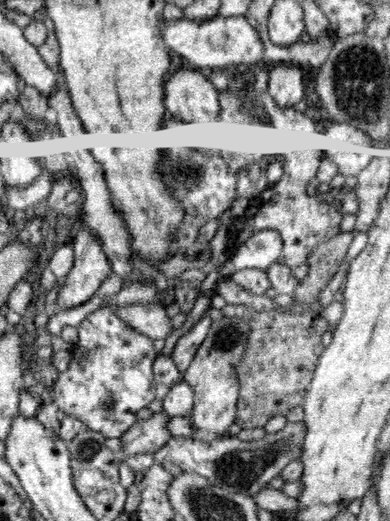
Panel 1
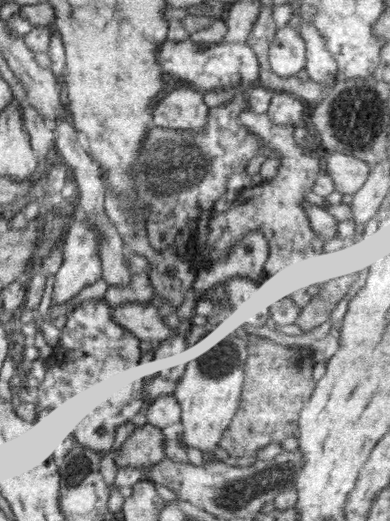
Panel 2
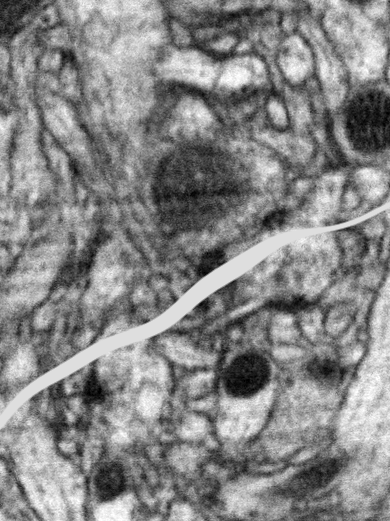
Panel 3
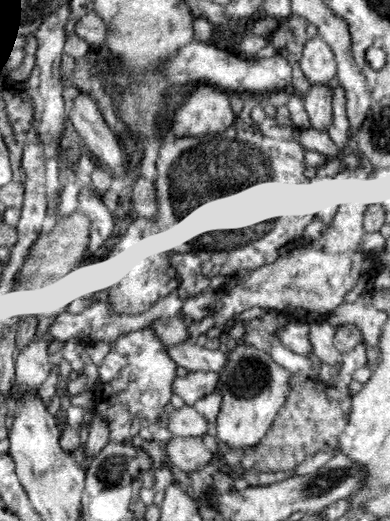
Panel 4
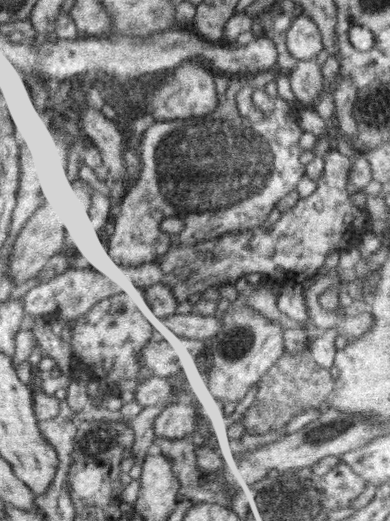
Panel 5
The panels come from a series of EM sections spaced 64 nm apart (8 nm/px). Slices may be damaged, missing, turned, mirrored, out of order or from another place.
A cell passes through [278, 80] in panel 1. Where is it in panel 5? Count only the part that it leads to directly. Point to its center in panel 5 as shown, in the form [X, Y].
[306, 80]

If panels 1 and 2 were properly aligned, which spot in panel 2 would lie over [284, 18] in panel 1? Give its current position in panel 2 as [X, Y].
[289, 53]

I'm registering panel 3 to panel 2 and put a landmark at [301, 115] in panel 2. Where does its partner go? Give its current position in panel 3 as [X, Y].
[319, 128]

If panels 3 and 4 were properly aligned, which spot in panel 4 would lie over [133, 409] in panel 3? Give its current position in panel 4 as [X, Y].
[135, 408]

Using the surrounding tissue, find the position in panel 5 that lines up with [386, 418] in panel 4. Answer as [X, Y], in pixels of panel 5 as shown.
[372, 376]

